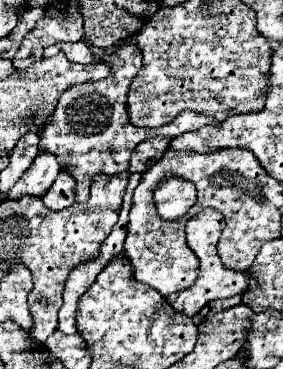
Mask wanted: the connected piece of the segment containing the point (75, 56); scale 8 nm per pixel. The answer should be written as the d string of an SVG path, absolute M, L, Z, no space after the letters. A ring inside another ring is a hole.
M83 41L57 43L43 51L45 57L53 57L57 53L63 53L73 63L95 63L95 55L87 51Z

